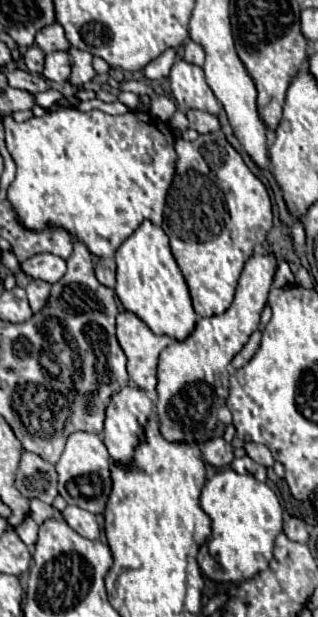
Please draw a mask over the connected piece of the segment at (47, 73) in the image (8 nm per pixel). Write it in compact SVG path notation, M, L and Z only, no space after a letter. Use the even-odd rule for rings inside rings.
M51 52L45 54L45 68L43 76L51 82L65 82L69 78L71 66L69 66L69 54L67 52Z

